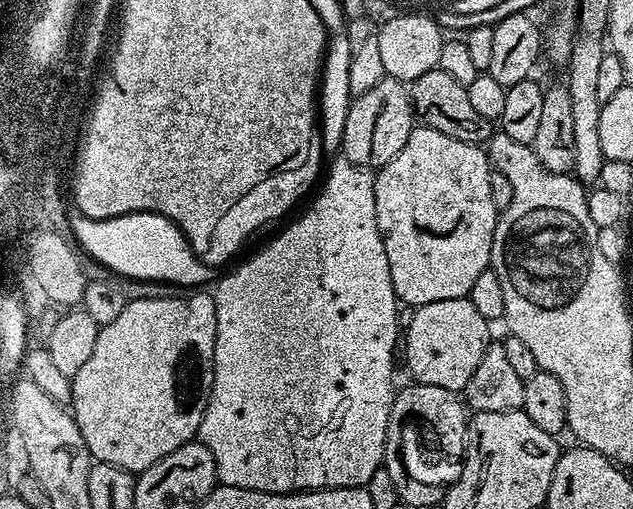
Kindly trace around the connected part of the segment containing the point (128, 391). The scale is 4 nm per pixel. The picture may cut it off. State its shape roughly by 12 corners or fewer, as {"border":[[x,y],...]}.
{"border":[[212,293],[126,301],[72,378],[90,455],[139,476],[194,441]]}

